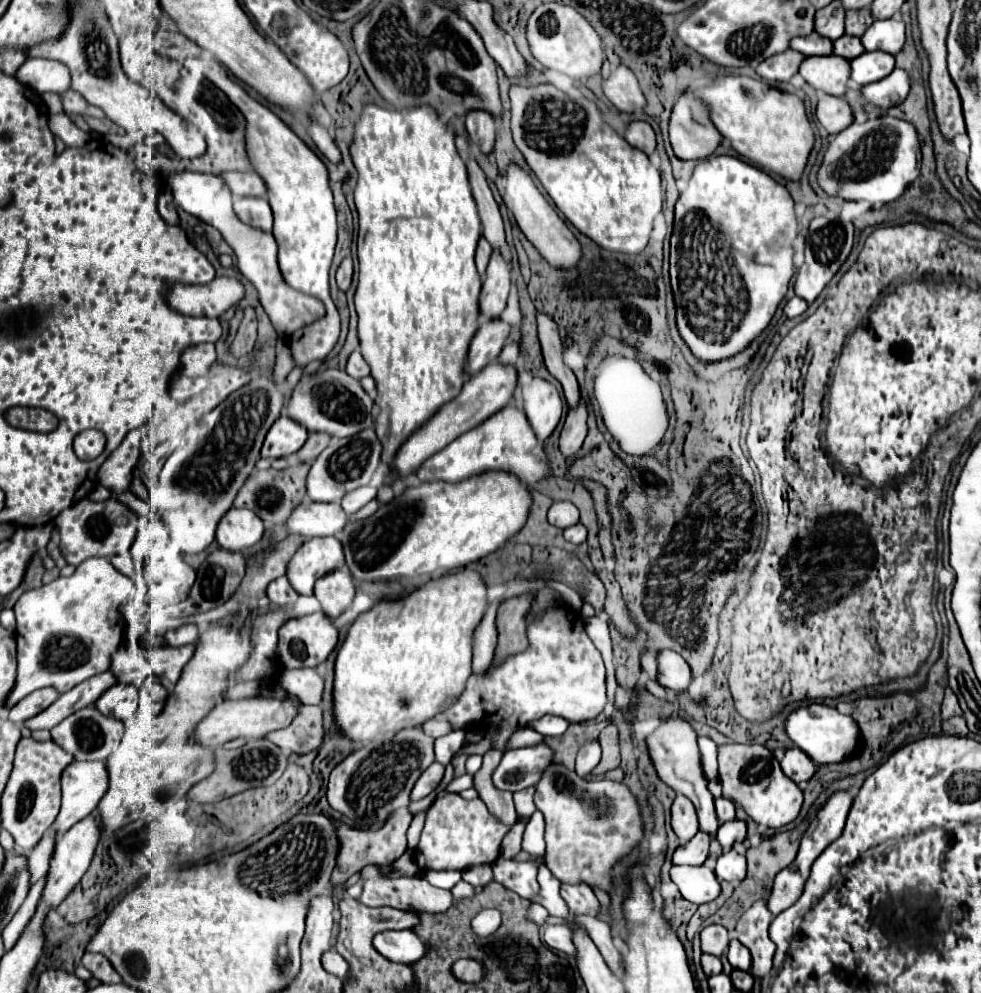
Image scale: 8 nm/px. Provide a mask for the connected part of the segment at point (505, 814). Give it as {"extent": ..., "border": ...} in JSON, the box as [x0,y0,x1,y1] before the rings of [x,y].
{"extent":[474,749,518,827],"border":[[[490,749],[486,755],[484,755],[484,763],[480,767],[480,771],[474,775],[474,781],[476,781],[476,791],[480,795],[480,799],[486,803],[488,811],[504,825],[512,827],[516,821],[518,821],[518,815],[514,811],[514,803],[512,803],[512,793],[510,791],[500,791],[492,785],[492,771],[494,767],[500,763],[502,755],[500,751],[494,751]]]}

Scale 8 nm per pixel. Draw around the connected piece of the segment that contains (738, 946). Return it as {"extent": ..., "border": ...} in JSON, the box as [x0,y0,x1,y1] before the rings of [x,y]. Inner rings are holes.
{"extent":[728,939,750,971],"border":[[[732,939],[730,941],[730,951],[728,951],[728,961],[734,969],[748,971],[750,969],[750,951],[738,939]]]}

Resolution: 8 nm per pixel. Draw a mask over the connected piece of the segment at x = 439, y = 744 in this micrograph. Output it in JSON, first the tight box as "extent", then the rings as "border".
{"extent":[434,731,466,765],"border":[[[452,731],[452,733],[444,735],[444,737],[438,737],[438,739],[434,741],[436,761],[442,763],[442,765],[448,765],[450,759],[452,759],[452,755],[462,747],[464,737],[466,737],[464,731]]]}

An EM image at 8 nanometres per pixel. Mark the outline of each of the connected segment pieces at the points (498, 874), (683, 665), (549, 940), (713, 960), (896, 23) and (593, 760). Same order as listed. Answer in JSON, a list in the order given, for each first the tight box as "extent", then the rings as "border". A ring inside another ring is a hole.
[{"extent":[492,857,542,899],"border":[[[498,857],[496,863],[492,863],[494,881],[502,883],[506,889],[512,889],[520,897],[530,899],[538,893],[536,873],[542,861],[542,857],[532,857],[530,861],[508,861],[504,857]]]},{"extent":[658,651,692,693],"border":[[[662,651],[658,667],[658,683],[676,693],[686,693],[690,681],[692,681],[692,671],[688,663],[674,651]]]},{"extent":[543,925,574,956],"border":[[[546,925],[543,941],[548,948],[559,954],[574,956],[572,931],[568,925]]]},{"extent":[702,955,722,975],"border":[[[702,955],[702,969],[706,975],[714,975],[714,973],[722,971],[722,963],[714,955]]]},{"extent":[860,17,904,55],"border":[[[898,17],[874,21],[860,41],[866,51],[886,51],[894,55],[904,45],[904,23]]]},{"extent":[576,741,600,779],"border":[[[588,741],[576,757],[576,773],[582,779],[586,779],[592,773],[592,769],[598,765],[598,761],[600,761],[600,745],[598,741]]]}]

